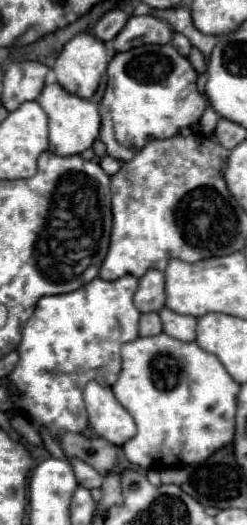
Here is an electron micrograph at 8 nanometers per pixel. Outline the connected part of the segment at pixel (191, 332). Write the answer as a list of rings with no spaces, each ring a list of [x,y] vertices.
[[[163,308],[159,312],[159,316],[161,316],[161,322],[163,322],[165,334],[169,334],[177,340],[183,340],[183,342],[195,341],[197,343],[197,320],[199,318],[177,314],[169,308]]]

